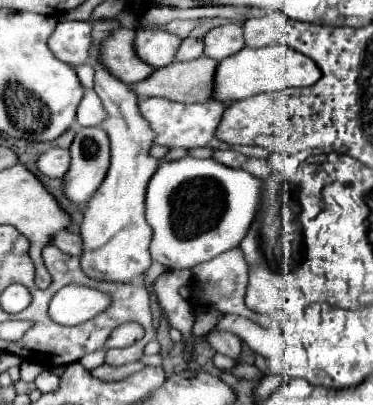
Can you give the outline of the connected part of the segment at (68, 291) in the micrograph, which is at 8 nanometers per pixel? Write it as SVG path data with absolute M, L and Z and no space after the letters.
M67 284L53 296L48 313L51 320L63 326L75 326L107 310L109 302L111 298L103 292L97 292L95 288L81 284Z

